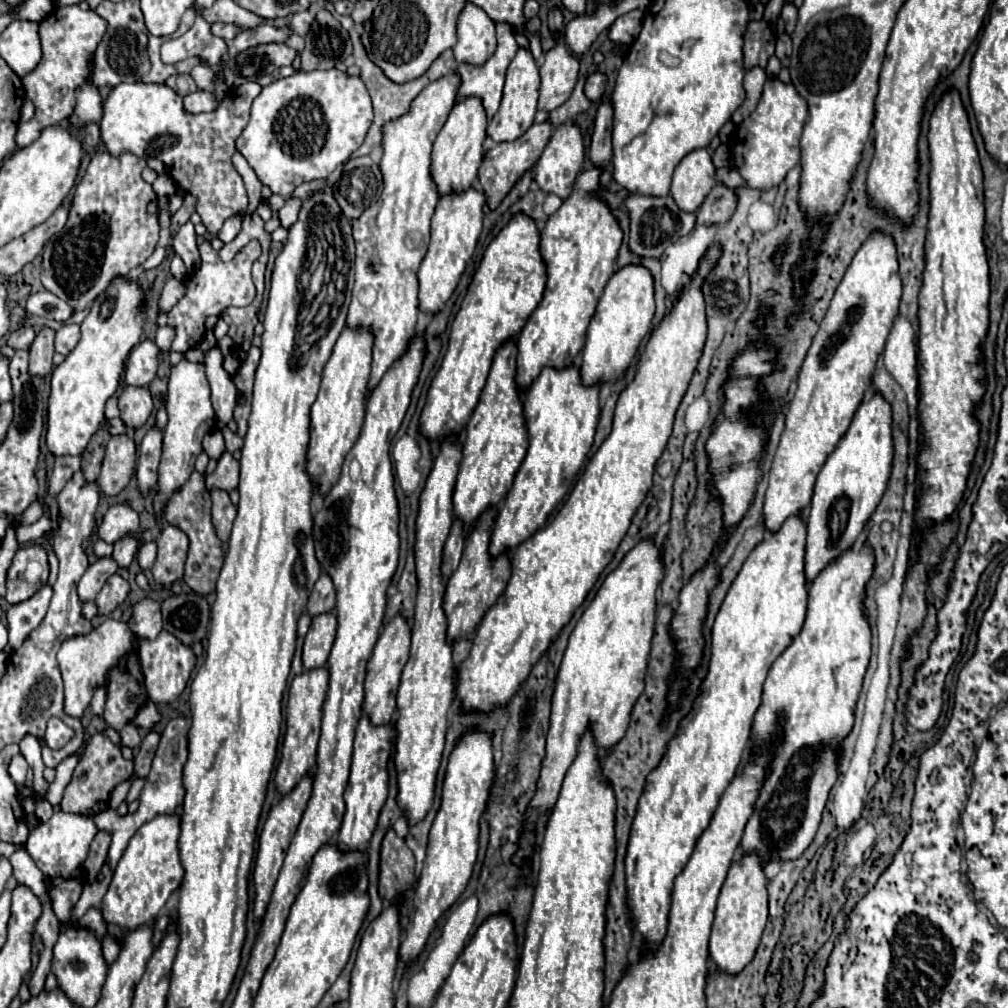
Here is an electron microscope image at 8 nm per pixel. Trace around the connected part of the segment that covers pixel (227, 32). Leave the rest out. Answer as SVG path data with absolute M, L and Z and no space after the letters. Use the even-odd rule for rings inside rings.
M213 24L211 26L211 30L213 30L213 34L215 36L221 36L223 40L227 40L227 42L231 42L237 34L239 34L239 26L233 26L233 24Z

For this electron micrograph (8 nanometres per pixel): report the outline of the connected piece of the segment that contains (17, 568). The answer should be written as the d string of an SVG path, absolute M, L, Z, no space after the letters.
M25 544L17 550L7 572L7 602L17 604L31 598L41 586L47 584L49 564L47 552L39 544Z

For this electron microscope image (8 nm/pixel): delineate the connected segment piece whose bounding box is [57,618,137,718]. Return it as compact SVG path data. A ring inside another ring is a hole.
M107 618L103 624L93 628L89 634L77 634L67 638L61 644L57 654L57 662L65 682L65 712L75 718L81 718L85 708L91 702L95 688L105 682L111 666L115 666L123 654L127 654L129 650L135 650L135 646L137 646L137 640L127 628L127 624L119 620L111 620L111 618Z

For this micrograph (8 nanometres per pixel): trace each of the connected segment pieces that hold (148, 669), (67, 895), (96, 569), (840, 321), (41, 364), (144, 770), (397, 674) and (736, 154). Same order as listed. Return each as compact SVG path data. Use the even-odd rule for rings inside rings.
M165 630L155 640L141 640L137 654L141 658L141 668L145 674L147 696L155 704L171 702L185 690L189 676L191 676L191 670L193 670L195 660L197 660L189 646L185 646L181 640L177 640L173 634L169 634Z
M57 810L47 822L39 824L25 842L25 850L29 852L29 856L49 878L49 896L53 900L53 910L63 924L69 922L69 910L83 890L83 862L89 854L89 846L95 834L97 826L91 818L77 818L77 814L65 814L63 810Z
M107 556L107 558L97 558L89 568L87 572L83 574L81 582L79 582L79 598L83 602L87 600L95 600L95 596L99 594L99 590L103 588L103 584L107 582L107 578L111 574L117 572L117 562Z
M875 230L855 254L831 306L803 360L799 386L785 416L785 430L771 462L765 492L765 526L775 532L791 516L803 512L813 494L815 478L827 456L847 432L861 404L879 354L891 332L901 300L901 276L897 248L891 234Z
M43 328L29 348L29 372L37 376L49 374L53 370L53 354L55 354L55 330Z
M149 732L145 736L145 740L141 742L141 748L137 752L137 756L133 758L135 762L135 778L147 778L149 770L151 770L151 762L155 758L155 752L157 752L157 746L159 746L159 734L157 732Z
M397 614L391 622L385 624L367 666L363 710L371 716L373 724L387 724L393 720L393 714L397 710L397 690L401 682L401 670L409 660L409 648L411 648L411 624L403 614Z
M769 78L765 82L763 96L755 112L739 124L733 146L733 166L745 178L749 188L767 190L777 186L787 176L787 172L799 162L801 158L799 140L805 120L807 120L805 98L791 84L783 84L779 78ZM737 138L741 150L737 150Z

